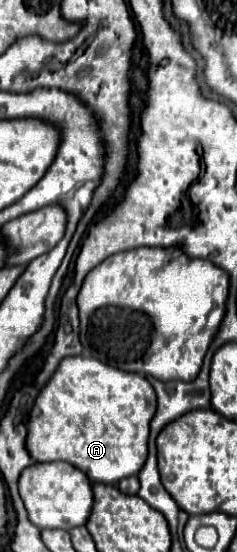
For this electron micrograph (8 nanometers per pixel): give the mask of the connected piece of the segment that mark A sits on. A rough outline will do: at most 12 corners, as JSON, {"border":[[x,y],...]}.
{"border":[[61,360],[29,454],[91,482],[137,476],[157,394],[141,374]]}

